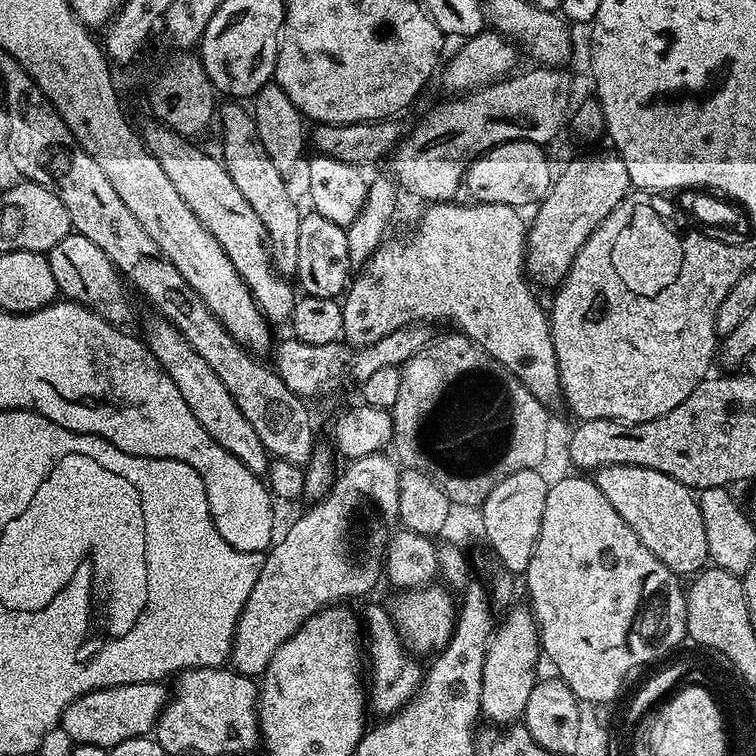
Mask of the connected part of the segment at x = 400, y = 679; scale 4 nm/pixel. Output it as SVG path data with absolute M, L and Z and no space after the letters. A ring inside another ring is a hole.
M372 604L362 612L362 628L366 633L366 704L380 718L389 718L415 697L422 683L422 664L405 647L387 607Z

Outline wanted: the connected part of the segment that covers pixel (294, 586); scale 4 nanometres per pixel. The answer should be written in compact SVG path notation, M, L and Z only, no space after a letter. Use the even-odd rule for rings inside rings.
M384 452L358 458L347 467L341 476L339 473L335 477L328 495L317 503L320 505L302 513L285 530L284 537L281 540L279 537L267 549L262 574L258 574L258 582L254 582L250 598L246 598L246 606L238 618L232 639L230 664L244 676L263 677L270 666L270 658L274 658L274 650L291 638L314 613L337 602L347 601L344 600L347 596L364 596L382 580L384 552L388 548L391 524L395 525L398 520L398 478L401 469L397 461Z

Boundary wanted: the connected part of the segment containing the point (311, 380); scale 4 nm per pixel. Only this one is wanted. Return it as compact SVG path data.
M428 322L404 324L398 330L386 334L386 338L378 338L378 342L352 351L349 351L340 342L326 346L310 346L301 340L287 338L288 340L282 341L281 344L279 341L275 345L276 364L274 363L274 371L282 378L282 382L286 382L286 386L290 386L290 390L294 390L296 396L301 398L320 396L323 392L328 392L331 388L339 386L340 379L343 378L347 368L356 382L363 382L366 378L370 378L370 374L375 374L386 366L400 368L434 339L432 328L433 325Z

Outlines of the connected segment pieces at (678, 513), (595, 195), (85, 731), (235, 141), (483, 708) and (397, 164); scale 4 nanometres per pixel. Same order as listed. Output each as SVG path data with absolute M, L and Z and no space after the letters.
M629 464L597 468L594 472L594 479L598 490L602 490L602 494L606 494L610 506L614 506L614 510L618 510L618 514L622 514L624 521L632 527L634 534L638 534L638 538L644 543L646 550L650 550L650 554L654 554L654 558L663 562L670 571L684 578L687 577L687 572L699 573L709 563L706 529L693 489L670 478L670 474L662 474L658 470Z
M611 155L580 156L577 160L570 161L561 172L559 169L558 175L552 181L551 190L544 195L535 209L536 217L530 220L526 228L526 272L533 281L536 279L540 284L559 285L570 270L578 250L582 250L590 234L594 234L600 216L604 216L604 213L612 213L618 206L618 202L622 202L622 198L628 195L632 188L630 174L626 174L626 166L619 155Z
M142 682L126 686L110 686L87 692L78 697L60 715L59 727L64 728L73 745L89 744L109 749L126 742L126 738L149 735L155 729L156 719L170 699L170 692L160 682Z
M228 102L218 112L218 124L224 127L224 153L222 159L224 169L234 178L234 186L242 190L242 198L254 206L254 214L266 226L268 235L268 251L272 254L272 263L284 274L295 273L298 266L298 222L302 208L296 205L294 197L288 193L285 173L270 162L266 150L262 150L262 142L258 138L256 124L252 121L252 113L240 102Z
M528 606L516 607L509 607L504 621L495 625L492 639L488 641L486 662L482 662L480 715L492 726L510 726L523 717L530 690L534 690L538 679L536 667L540 660L542 664L540 629L536 626L532 609Z
M532 66L529 72L521 76L509 75L499 82L485 86L477 91L457 95L452 100L444 100L436 104L413 128L401 139L391 153L391 175L397 185L404 188L412 196L423 202L448 202L453 199L456 191L461 191L464 183L464 172L476 157L489 152L498 144L511 140L529 140L541 146L548 143L564 128L570 116L568 95L572 88L568 85L568 76L556 66Z

